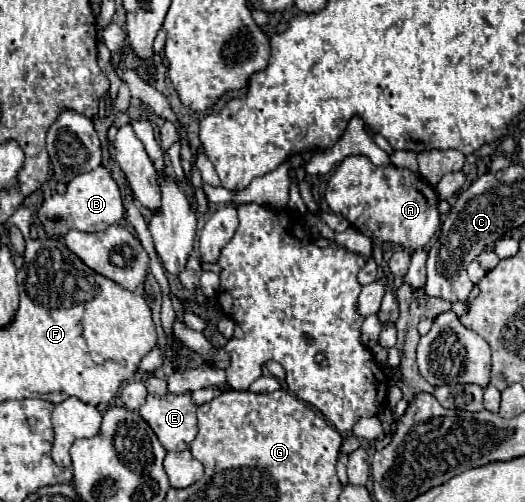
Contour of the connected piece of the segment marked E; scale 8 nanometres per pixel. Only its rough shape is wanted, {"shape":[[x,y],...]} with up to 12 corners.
{"shape":[[190,392],[148,396],[140,416],[168,452],[198,434]]}

